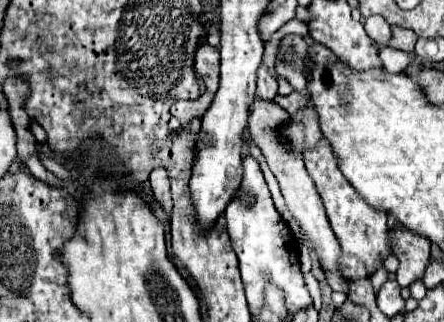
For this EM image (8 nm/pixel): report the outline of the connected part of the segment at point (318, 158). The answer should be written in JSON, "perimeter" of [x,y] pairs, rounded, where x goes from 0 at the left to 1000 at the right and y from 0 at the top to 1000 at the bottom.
{"perimeter":[[[727,429],[705,466],[691,466],[687,516],[696,547],[705,553],[714,596],[727,621],[741,696],[773,770],[773,863],[809,870],[831,863],[849,832],[863,826],[867,801],[881,789],[881,714],[876,677],[867,658],[845,658],[782,565],[768,540],[761,500],[752,484],[743,444]]]}

